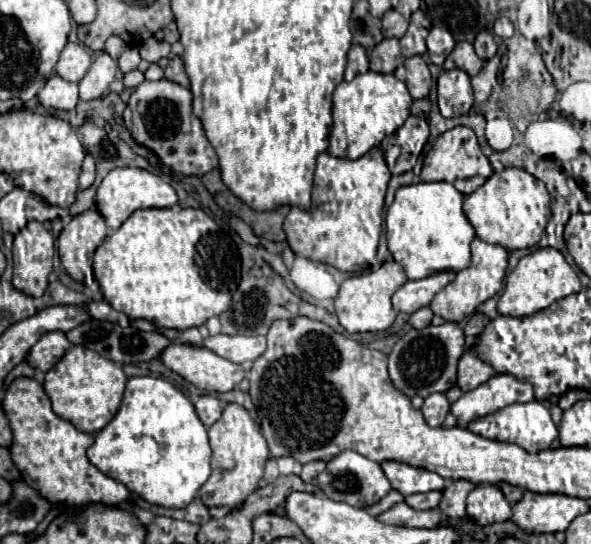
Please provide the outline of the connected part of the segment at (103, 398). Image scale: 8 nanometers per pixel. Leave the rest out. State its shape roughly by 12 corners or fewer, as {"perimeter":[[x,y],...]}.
{"perimeter":[[84,345],[46,373],[58,417],[96,433],[116,415],[126,375]]}

